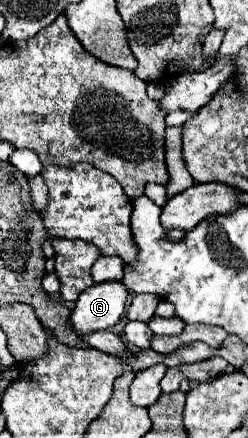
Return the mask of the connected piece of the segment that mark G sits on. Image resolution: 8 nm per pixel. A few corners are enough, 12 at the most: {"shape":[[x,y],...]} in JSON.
{"shape":[[104,281],[80,293],[70,323],[78,335],[116,325],[128,289]]}

